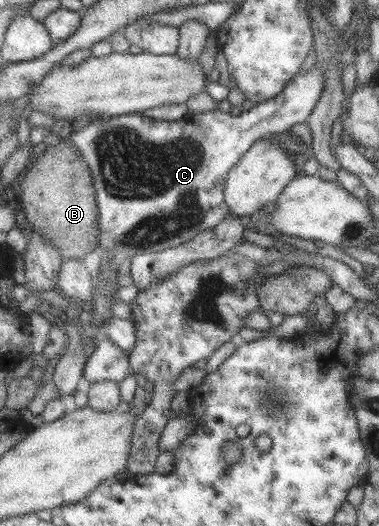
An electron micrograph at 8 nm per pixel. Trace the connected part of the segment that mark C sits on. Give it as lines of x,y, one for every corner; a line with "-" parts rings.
315,64
308,71
301,72
275,98
243,110
237,116
216,109
193,112
169,122
131,113
99,118
77,132
71,132
72,144
83,154
96,185
101,214
97,246
102,254
111,253
115,257
121,268
121,288
135,286
132,278
134,256
179,246
197,233
220,225
229,215
235,215
225,199
229,174
259,140
269,140
277,133
288,134
295,124
307,123
325,92
325,80
325,67

